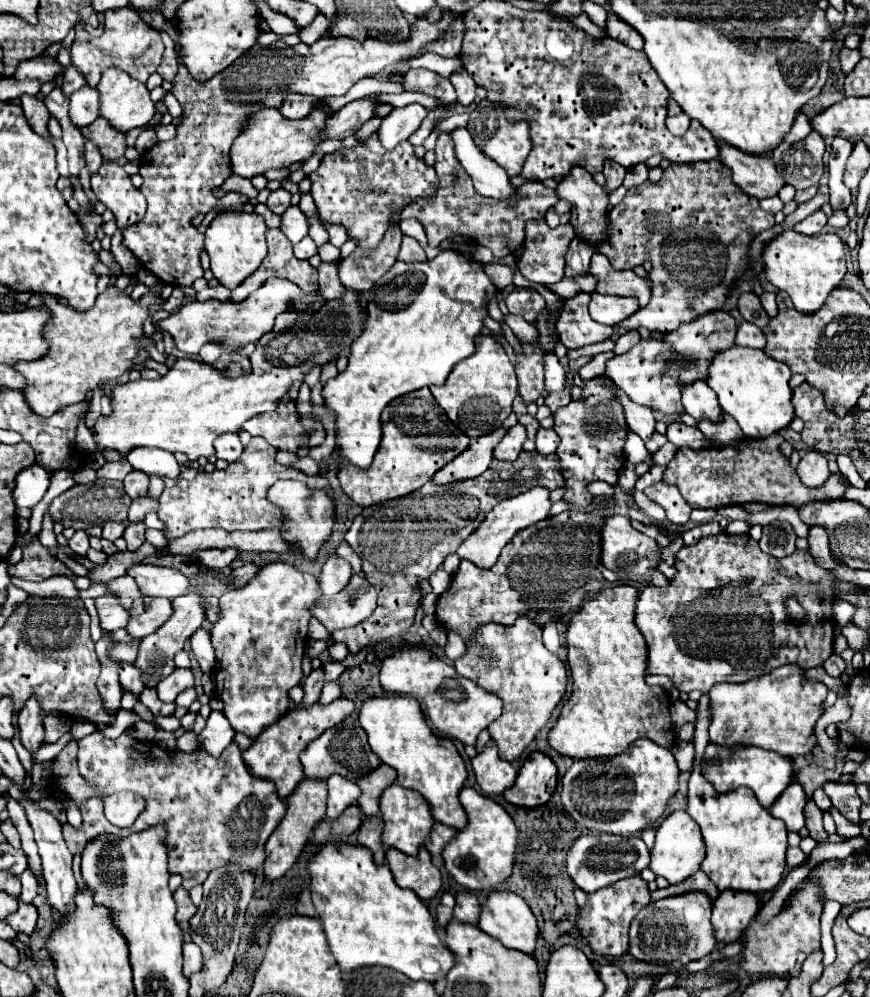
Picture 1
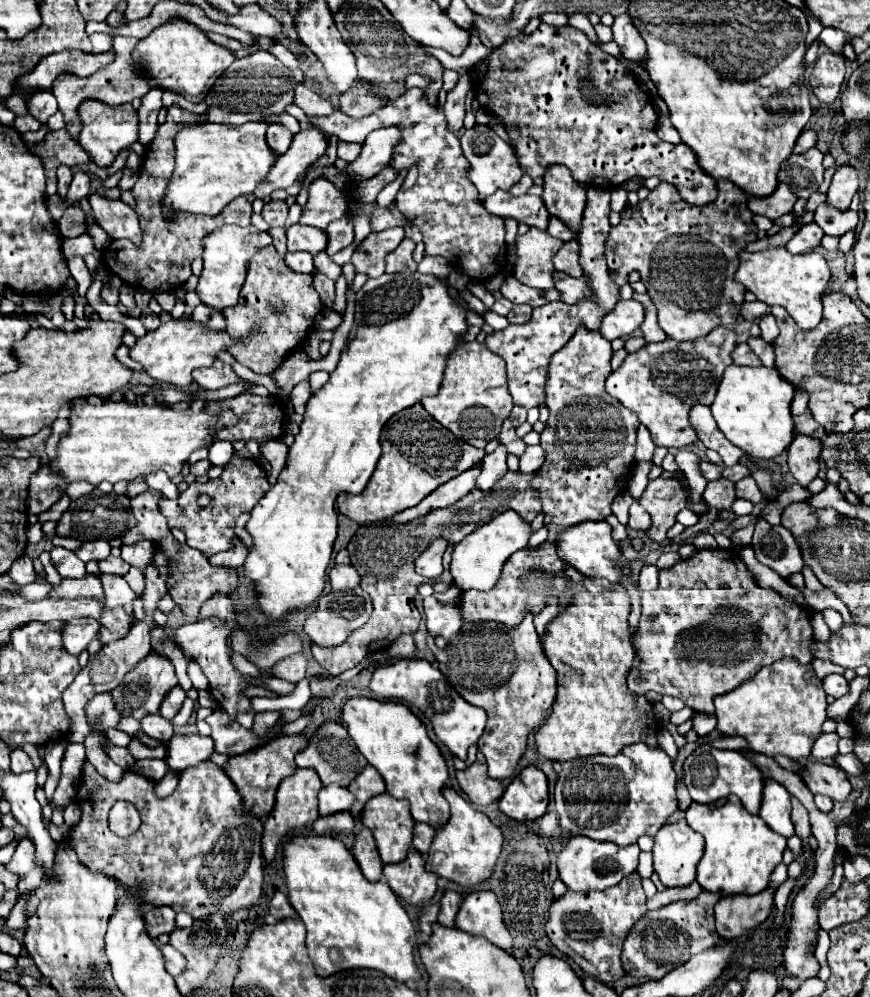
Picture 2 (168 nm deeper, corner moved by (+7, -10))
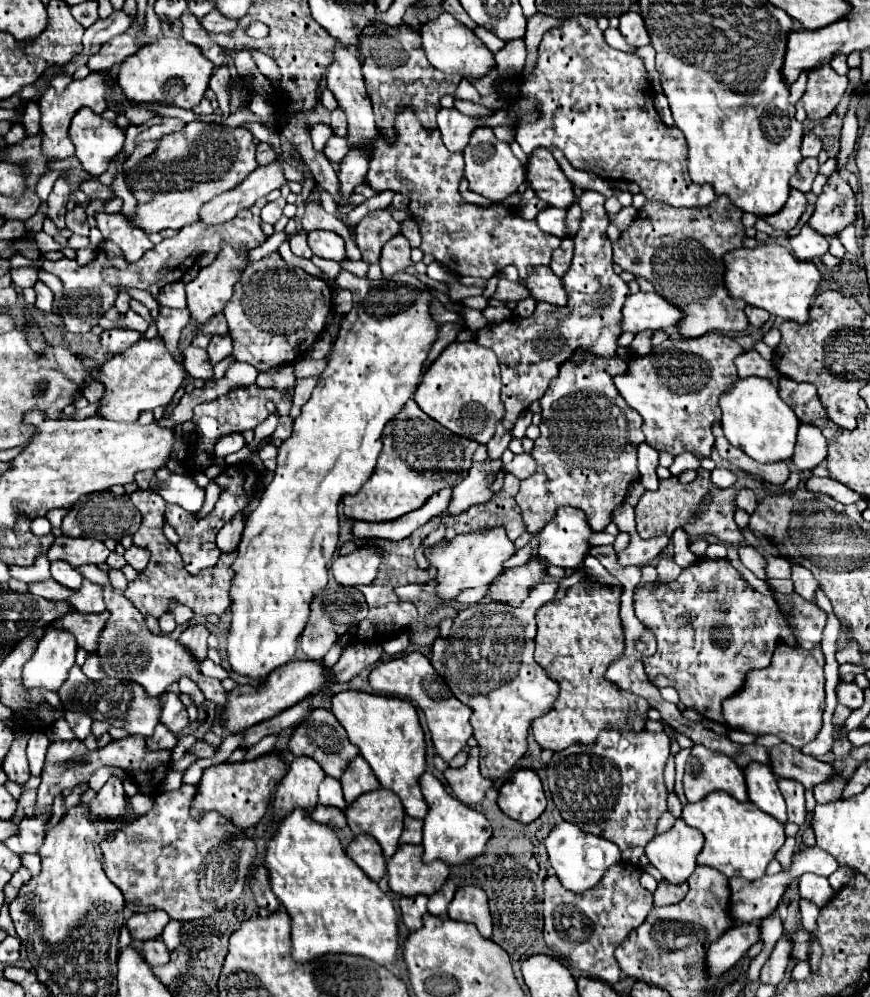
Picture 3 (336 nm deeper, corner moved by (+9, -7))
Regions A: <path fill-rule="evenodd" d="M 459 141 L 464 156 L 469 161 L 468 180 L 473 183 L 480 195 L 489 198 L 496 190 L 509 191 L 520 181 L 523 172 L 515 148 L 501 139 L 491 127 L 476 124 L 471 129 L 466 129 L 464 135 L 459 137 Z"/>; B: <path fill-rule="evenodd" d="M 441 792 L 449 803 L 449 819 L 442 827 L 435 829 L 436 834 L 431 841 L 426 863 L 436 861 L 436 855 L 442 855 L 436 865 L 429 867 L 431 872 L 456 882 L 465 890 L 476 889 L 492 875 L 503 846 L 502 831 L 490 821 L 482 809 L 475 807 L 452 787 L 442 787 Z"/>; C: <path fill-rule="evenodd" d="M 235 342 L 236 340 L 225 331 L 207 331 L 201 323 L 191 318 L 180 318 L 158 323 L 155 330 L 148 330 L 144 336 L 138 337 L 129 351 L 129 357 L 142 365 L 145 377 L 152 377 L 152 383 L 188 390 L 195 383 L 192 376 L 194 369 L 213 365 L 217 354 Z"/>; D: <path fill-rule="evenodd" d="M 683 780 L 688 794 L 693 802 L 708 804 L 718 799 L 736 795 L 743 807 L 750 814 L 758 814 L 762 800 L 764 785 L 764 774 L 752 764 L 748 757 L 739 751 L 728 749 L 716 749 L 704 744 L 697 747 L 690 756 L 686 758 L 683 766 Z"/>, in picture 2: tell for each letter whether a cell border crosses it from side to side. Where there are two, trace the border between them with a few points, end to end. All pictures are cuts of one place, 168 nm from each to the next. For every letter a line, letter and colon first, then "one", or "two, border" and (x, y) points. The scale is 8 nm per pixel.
A: one
B: one
C: one
D: one

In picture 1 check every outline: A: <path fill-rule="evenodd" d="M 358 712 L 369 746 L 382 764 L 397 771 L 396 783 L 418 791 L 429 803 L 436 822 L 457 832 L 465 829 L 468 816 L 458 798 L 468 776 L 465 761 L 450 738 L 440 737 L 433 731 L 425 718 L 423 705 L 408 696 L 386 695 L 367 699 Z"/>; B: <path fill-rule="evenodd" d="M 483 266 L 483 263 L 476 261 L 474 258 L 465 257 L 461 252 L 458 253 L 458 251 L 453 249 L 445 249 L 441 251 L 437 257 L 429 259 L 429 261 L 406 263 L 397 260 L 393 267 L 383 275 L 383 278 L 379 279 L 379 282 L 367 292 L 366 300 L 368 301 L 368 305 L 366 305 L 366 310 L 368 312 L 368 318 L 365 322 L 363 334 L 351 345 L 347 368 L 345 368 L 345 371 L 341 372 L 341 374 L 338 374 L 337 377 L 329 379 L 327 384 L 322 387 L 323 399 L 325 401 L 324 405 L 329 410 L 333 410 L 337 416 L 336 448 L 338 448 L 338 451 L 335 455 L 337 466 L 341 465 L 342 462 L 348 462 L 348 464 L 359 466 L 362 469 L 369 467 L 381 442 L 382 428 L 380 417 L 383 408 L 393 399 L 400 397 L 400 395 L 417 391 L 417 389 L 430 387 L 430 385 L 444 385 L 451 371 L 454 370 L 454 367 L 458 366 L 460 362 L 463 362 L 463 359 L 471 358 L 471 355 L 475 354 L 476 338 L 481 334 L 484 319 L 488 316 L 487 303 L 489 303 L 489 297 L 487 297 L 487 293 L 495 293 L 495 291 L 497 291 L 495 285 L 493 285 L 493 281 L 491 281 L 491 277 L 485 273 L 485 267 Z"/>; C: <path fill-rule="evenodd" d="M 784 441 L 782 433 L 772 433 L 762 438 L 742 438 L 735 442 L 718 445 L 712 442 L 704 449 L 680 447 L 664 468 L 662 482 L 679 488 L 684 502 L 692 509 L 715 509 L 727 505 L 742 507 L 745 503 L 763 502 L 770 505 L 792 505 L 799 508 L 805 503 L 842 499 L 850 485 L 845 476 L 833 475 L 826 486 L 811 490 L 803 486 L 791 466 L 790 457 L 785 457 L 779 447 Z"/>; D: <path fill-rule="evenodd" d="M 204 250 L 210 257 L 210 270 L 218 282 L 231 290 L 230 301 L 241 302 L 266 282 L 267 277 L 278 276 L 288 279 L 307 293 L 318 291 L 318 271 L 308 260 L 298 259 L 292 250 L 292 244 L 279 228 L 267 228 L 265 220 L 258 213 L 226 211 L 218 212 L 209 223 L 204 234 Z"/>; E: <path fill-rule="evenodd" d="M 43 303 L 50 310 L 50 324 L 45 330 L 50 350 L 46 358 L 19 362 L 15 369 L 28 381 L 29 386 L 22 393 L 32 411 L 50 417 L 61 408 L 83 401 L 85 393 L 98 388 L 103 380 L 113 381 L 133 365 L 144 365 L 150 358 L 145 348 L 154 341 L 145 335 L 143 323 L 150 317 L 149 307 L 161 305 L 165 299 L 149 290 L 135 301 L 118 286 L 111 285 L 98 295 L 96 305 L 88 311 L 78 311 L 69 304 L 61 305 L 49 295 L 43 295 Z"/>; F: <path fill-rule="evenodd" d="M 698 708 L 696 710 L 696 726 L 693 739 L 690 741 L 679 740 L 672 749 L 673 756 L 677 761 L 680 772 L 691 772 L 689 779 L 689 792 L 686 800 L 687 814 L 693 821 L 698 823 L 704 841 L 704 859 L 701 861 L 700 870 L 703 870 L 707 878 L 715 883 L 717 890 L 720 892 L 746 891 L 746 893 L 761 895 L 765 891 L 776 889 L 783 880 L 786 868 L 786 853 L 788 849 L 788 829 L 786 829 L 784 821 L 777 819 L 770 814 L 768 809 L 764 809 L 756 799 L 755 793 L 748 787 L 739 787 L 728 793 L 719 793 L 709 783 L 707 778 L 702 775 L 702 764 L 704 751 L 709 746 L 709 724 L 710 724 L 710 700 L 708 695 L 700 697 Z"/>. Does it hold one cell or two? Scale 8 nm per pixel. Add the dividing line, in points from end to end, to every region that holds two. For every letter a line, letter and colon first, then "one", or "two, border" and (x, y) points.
A: one
B: one
C: one
D: two, border (268, 228), (264, 233), (267, 248), (264, 259), (251, 274), (231, 290)
E: one
F: two, border (692, 740), (694, 755), (691, 772)

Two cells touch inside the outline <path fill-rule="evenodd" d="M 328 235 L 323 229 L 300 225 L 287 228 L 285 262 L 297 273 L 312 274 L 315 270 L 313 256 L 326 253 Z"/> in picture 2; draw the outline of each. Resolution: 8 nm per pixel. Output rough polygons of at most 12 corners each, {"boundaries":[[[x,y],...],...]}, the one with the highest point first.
{"boundaries":[[[300,225],[287,228],[287,252],[326,253],[323,229]],[[286,252],[285,262],[297,273],[312,274],[312,254]]]}

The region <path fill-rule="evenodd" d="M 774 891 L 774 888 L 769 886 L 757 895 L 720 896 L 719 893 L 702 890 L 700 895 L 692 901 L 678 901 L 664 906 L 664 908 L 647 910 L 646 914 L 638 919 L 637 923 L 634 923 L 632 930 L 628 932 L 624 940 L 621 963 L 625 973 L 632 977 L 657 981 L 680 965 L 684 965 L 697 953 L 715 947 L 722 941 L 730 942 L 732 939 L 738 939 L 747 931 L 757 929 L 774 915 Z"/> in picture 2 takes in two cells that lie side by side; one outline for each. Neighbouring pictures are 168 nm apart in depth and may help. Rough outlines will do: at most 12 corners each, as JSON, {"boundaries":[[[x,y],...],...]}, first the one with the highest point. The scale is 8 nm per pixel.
{"boundaries":[[[774,888],[721,896],[713,909],[730,942],[773,917]],[[719,893],[647,910],[624,940],[632,977],[657,981],[722,942]]]}

